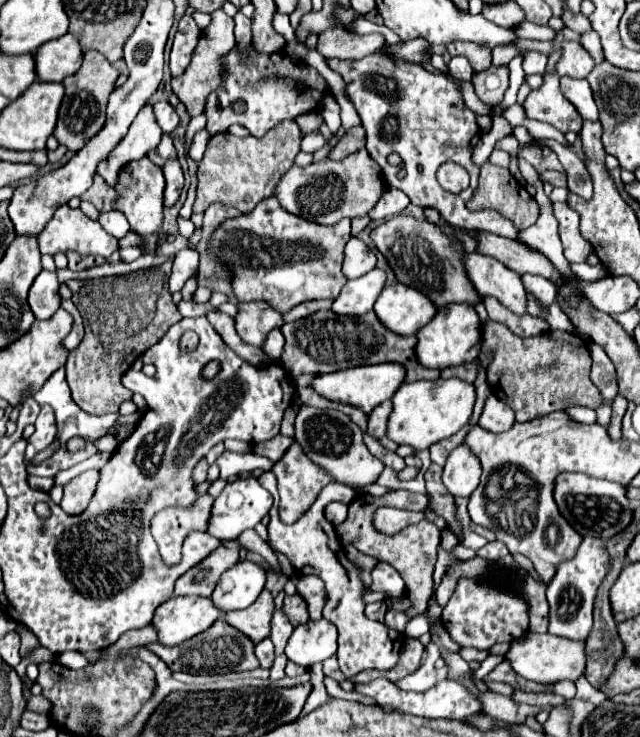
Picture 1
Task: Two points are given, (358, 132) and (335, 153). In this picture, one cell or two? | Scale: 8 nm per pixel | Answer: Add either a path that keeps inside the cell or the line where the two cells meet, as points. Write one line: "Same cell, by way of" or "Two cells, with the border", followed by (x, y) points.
Same cell, by way of (347, 140)

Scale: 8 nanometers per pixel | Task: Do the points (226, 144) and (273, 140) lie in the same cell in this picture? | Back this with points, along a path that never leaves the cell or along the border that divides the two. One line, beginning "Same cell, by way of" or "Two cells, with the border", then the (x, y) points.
Same cell, by way of (251, 145)

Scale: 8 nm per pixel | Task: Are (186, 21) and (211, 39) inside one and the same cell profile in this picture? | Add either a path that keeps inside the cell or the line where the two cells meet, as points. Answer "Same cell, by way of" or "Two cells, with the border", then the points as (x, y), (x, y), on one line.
Two cells, with the border (172, 78), (183, 75), (188, 65), (192, 62), (194, 51), (201, 37), (201, 30)

